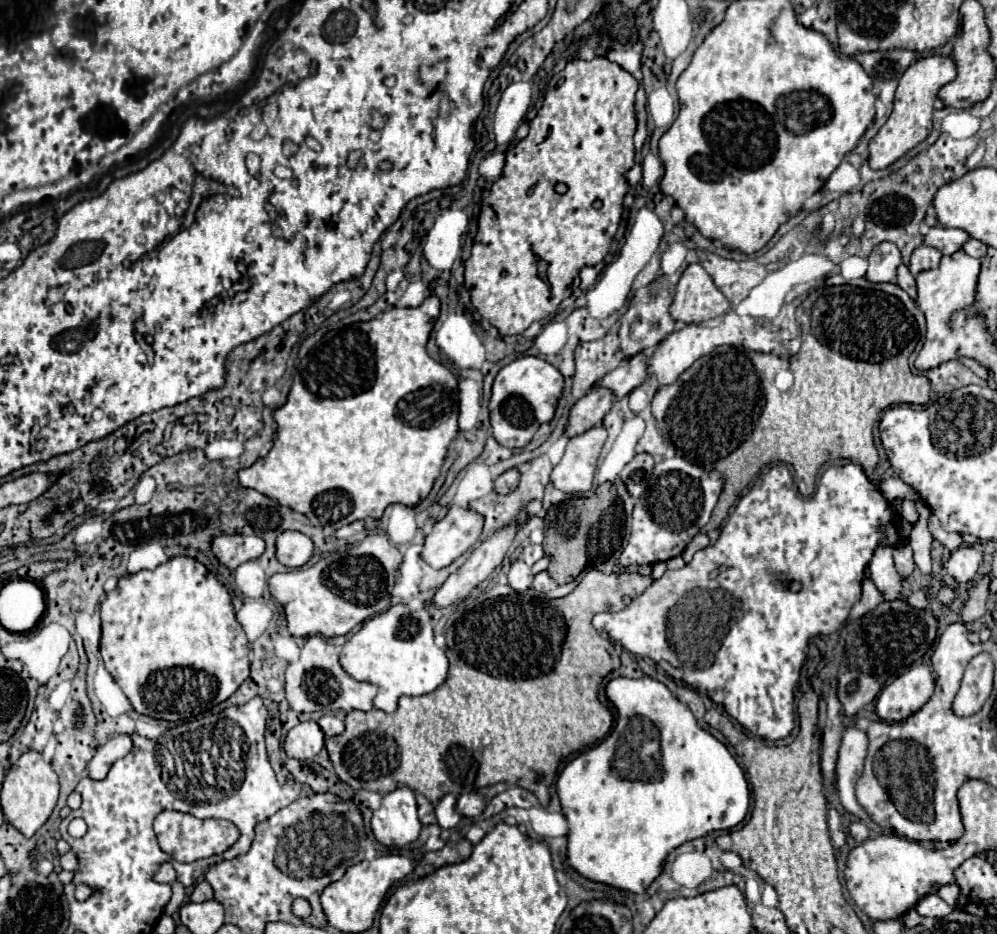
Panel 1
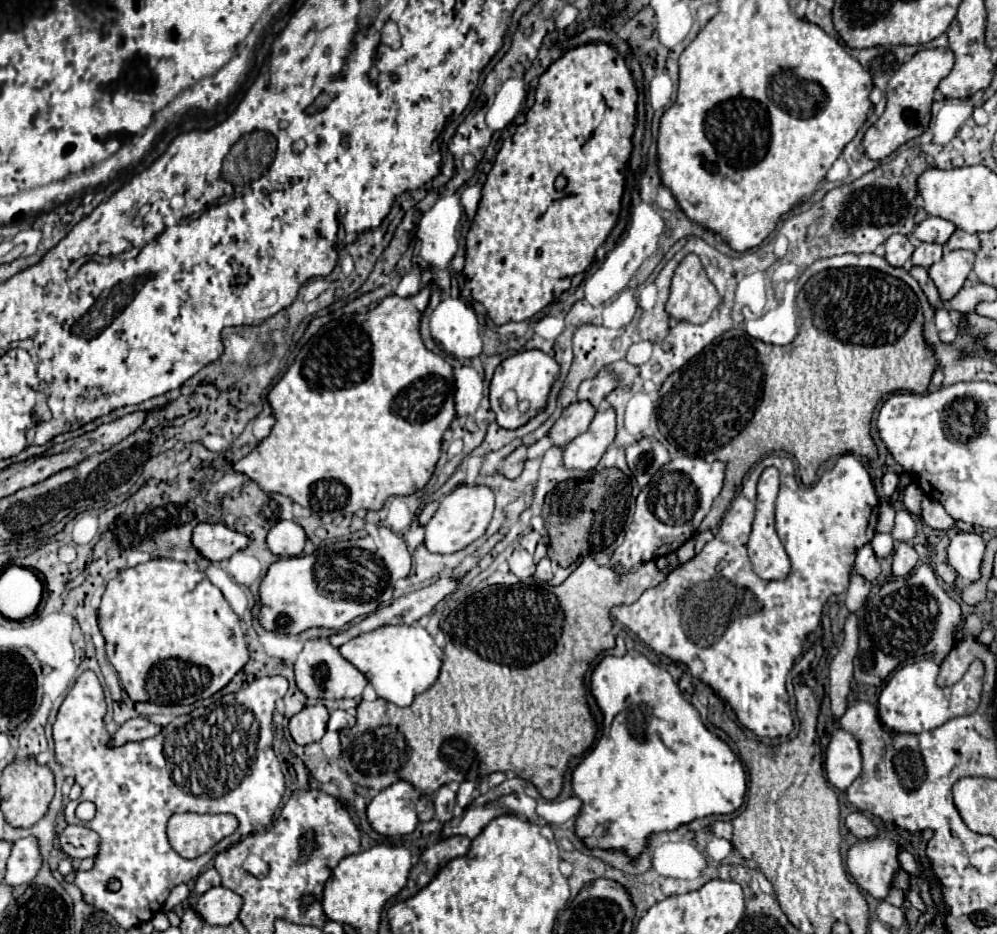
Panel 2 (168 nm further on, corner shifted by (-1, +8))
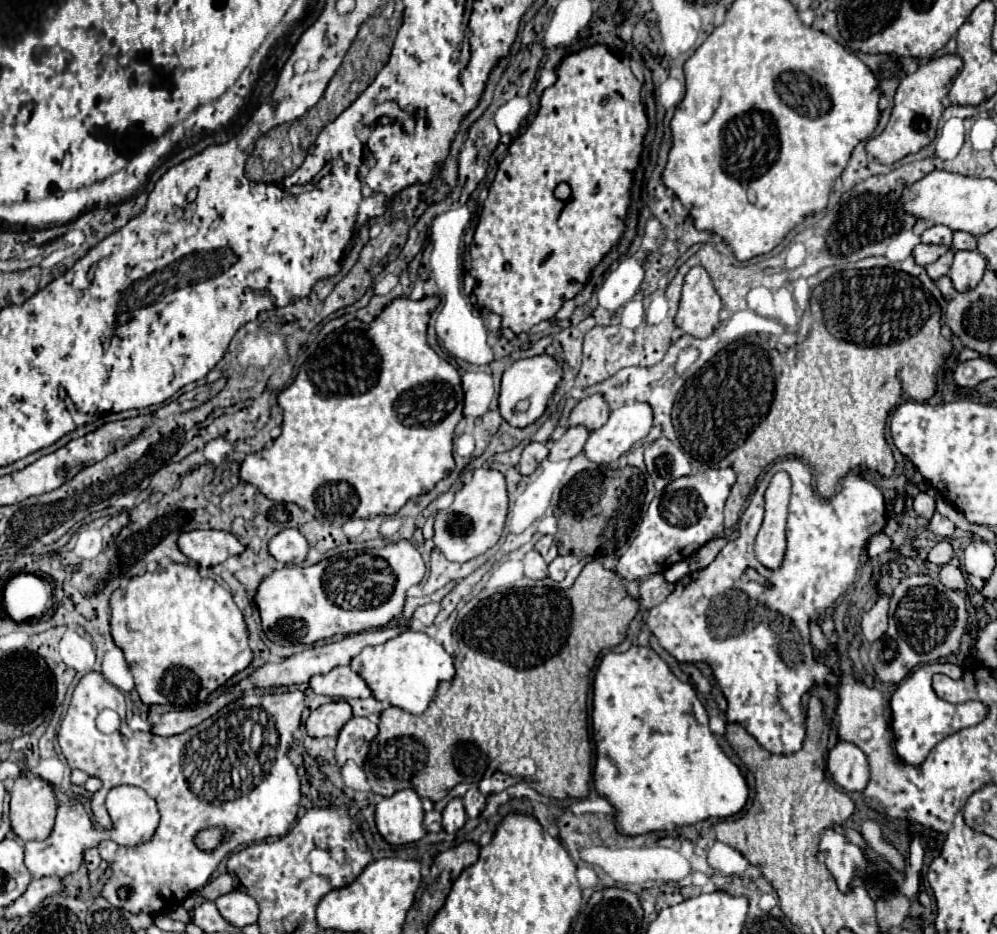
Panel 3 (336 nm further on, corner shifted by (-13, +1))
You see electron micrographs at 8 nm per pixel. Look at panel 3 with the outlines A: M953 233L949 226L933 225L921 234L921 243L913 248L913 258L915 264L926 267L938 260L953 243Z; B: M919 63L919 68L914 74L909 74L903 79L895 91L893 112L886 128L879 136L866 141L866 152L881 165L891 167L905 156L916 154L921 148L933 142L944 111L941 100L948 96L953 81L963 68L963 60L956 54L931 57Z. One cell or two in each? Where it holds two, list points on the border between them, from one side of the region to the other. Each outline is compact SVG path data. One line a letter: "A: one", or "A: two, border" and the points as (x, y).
A: two, border (921, 243), (941, 244), (949, 248)
B: one

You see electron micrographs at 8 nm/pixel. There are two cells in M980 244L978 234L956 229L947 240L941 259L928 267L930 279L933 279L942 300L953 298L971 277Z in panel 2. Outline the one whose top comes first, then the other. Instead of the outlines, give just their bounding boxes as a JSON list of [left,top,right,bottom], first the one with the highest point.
[[944,229,981,254],[928,248,976,300]]

